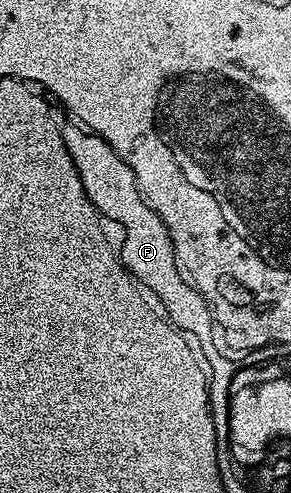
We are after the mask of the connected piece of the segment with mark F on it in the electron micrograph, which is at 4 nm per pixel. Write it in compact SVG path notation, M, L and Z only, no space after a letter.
M68 123L62 125L64 147L68 147L68 155L72 155L72 163L76 163L76 171L80 175L80 183L88 199L95 209L105 216L107 213L108 216L115 217L126 228L122 233L122 249L120 245L120 260L123 267L157 302L166 320L175 329L196 336L201 343L204 343L204 351L208 351L209 361L213 362L214 368L214 380L208 385L208 404L214 415L216 442L220 442L225 437L226 431L225 390L222 387L222 378L224 364L228 358L214 346L216 326L213 317L210 316L210 306L207 305L204 295L200 295L200 291L196 291L186 280L186 276L178 270L168 227L164 227L160 215L156 215L156 211L152 211L152 207L148 207L148 203L140 195L134 173L128 167L128 163L124 163L124 159L120 159L120 155L116 155L116 151L112 151L110 144L100 135L91 133L81 124L70 124L74 125Z

